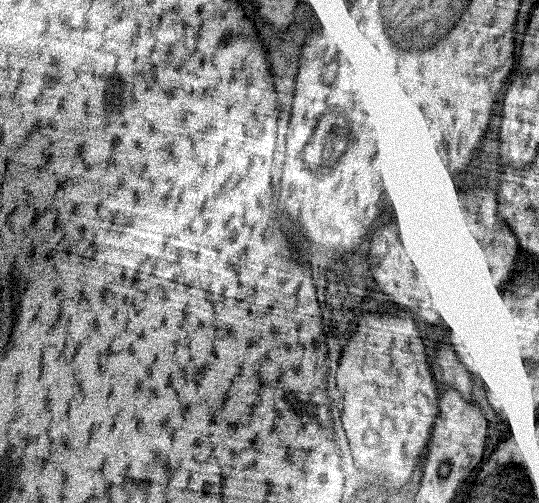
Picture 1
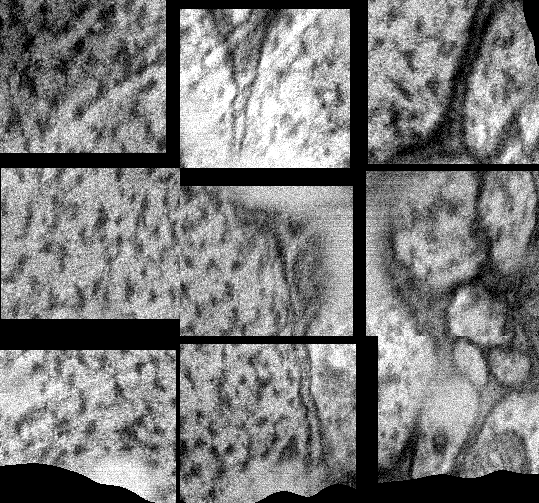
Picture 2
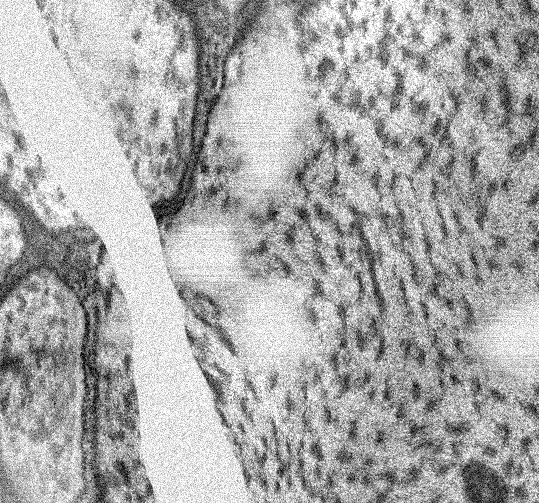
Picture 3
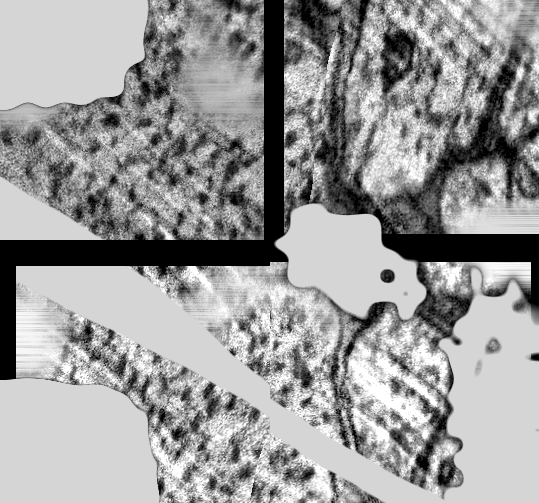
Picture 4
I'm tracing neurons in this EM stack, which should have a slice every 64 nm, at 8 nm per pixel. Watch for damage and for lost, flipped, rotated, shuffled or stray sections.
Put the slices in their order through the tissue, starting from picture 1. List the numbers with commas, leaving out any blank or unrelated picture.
1, 4, 2, 3

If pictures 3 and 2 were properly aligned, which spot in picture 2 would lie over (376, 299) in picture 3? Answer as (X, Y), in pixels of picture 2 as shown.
(91, 279)

